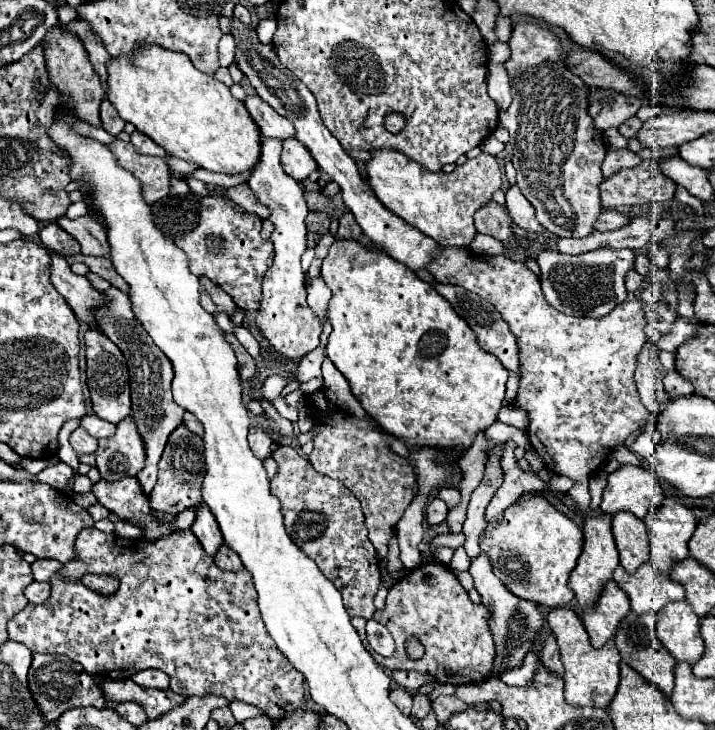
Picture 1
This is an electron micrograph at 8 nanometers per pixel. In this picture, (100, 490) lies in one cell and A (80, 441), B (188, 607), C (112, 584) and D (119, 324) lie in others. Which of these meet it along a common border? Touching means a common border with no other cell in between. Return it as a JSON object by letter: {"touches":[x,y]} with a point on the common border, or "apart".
{"A":"apart","B":{"touches":[158,537]},"C":"apart","D":{"touches":[140,487]}}

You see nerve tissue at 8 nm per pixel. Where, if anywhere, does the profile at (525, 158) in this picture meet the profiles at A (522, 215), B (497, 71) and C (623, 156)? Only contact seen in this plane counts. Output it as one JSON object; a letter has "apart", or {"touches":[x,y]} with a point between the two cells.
{"A":{"touches":[533,208]},"B":{"touches":[510,87]},"C":{"touches":[601,164]}}

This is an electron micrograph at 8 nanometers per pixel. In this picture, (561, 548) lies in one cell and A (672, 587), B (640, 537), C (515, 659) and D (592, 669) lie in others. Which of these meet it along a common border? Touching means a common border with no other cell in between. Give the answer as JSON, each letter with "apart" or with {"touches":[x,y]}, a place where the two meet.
{"A":"apart","B":"apart","C":{"touches":[507,587]},"D":{"touches":[557,607]}}

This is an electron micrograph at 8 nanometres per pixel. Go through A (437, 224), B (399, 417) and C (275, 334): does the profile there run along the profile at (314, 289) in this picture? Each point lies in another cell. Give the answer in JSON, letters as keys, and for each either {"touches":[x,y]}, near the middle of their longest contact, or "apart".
{"A":"apart","B":{"touches":[330,292]},"C":{"touches":[308,303]}}

